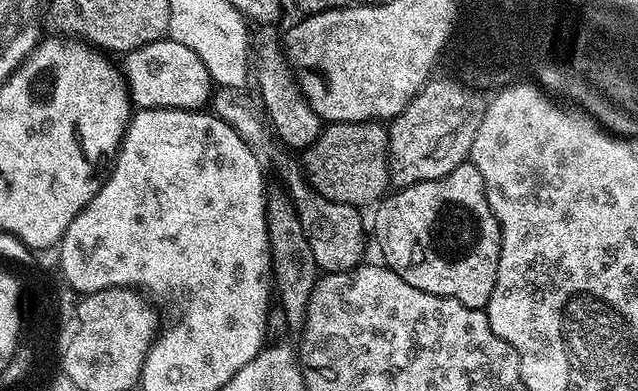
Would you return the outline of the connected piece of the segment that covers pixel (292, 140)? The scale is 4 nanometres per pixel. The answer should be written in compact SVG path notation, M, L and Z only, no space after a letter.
M278 40L263 41L260 45L258 42L257 68L253 73L253 81L254 84L255 81L259 84L259 97L263 100L264 107L267 108L265 117L273 130L274 136L276 133L289 148L296 149L296 151L308 149L319 138L325 125L315 114L311 104L299 92L299 82L295 80L295 74L290 64L285 60Z

